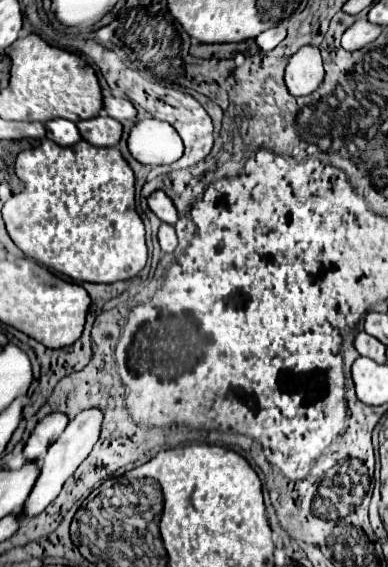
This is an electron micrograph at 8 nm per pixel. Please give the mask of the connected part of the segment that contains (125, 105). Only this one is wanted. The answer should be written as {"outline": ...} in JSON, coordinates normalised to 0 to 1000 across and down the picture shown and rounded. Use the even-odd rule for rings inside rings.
{"outline":[[[268,171],[268,196],[278,206],[304,210],[304,213],[345,213],[351,210],[351,192],[330,175],[304,175],[304,171]]]}

